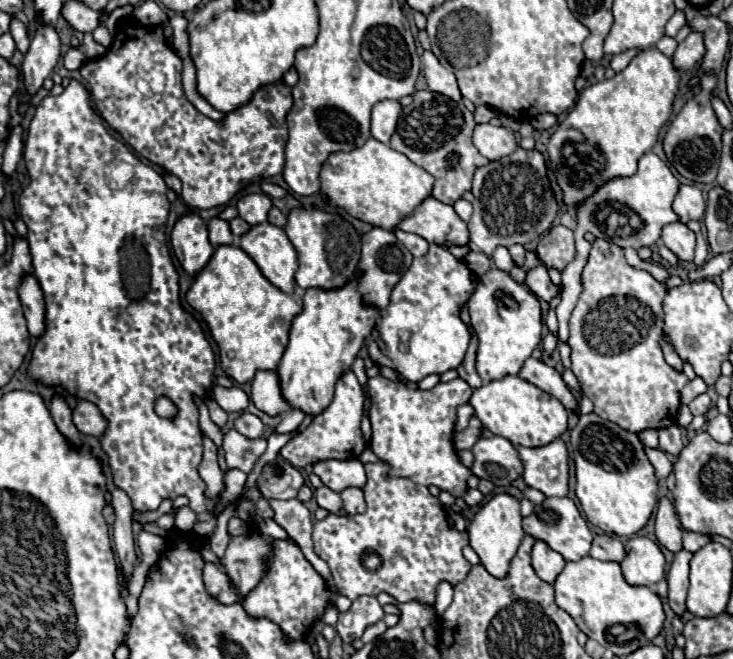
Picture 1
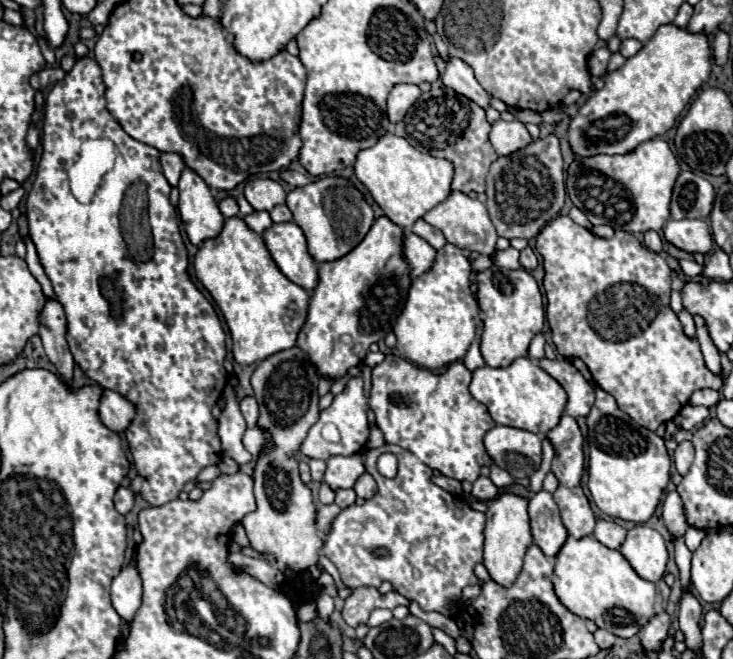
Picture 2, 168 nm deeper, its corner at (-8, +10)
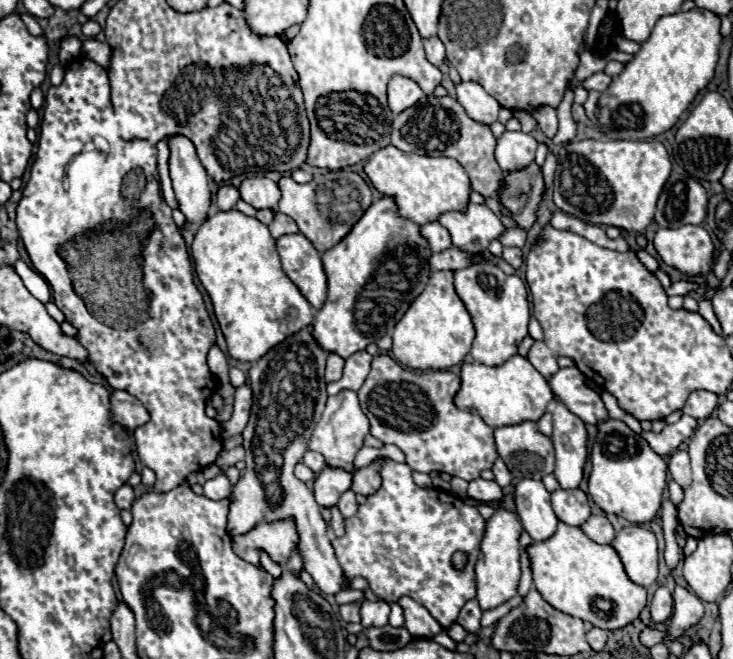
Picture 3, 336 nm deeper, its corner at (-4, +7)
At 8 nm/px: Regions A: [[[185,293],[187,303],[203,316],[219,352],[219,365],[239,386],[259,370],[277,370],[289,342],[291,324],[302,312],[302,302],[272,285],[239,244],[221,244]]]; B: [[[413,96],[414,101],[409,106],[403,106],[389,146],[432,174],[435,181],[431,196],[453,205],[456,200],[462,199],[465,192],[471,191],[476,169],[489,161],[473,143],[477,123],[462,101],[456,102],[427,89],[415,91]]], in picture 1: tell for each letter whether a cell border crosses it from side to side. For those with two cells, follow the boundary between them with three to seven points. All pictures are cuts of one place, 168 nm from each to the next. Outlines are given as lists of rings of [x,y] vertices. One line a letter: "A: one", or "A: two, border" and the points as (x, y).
A: one
B: one

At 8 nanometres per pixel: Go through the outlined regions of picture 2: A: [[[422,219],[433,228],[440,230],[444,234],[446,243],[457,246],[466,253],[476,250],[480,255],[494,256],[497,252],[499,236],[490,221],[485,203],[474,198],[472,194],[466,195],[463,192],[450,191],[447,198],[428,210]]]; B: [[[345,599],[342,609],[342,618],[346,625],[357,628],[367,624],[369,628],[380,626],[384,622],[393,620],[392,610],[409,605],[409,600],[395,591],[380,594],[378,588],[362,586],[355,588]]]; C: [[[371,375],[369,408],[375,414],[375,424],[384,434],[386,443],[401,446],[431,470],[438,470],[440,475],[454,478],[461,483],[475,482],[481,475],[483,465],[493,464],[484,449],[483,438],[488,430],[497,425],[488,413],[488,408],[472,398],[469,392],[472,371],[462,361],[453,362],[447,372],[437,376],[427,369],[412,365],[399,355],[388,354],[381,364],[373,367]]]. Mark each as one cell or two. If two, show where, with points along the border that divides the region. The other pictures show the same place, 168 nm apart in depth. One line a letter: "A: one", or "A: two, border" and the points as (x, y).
A: one
B: two, border (391, 611), (386, 608), (377, 607), (368, 616), (367, 623)
C: one

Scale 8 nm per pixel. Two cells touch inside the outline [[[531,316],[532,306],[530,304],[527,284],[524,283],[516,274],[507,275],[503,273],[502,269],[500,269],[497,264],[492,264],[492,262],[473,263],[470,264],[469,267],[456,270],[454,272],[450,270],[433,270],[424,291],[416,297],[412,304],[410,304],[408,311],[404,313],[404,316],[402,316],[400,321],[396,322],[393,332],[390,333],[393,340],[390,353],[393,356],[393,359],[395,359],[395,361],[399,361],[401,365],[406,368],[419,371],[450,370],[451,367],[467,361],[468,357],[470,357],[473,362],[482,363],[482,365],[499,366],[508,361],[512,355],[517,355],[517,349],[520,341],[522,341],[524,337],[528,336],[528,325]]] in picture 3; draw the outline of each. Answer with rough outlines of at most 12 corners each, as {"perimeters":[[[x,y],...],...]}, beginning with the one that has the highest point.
{"perimeters":[[[497,264],[453,272],[475,327],[469,357],[517,355],[532,316],[527,284]],[[433,270],[396,322],[412,370],[467,361],[475,327],[453,271]]]}

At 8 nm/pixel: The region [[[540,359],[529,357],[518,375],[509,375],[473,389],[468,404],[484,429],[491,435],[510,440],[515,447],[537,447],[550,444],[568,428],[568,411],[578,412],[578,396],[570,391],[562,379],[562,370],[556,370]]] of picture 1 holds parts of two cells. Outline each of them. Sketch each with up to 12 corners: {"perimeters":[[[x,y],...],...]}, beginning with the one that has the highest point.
{"perimeters":[[[529,357],[517,376],[578,412],[578,396],[556,370]],[[517,375],[473,389],[484,432],[515,447],[568,428],[560,400]]]}

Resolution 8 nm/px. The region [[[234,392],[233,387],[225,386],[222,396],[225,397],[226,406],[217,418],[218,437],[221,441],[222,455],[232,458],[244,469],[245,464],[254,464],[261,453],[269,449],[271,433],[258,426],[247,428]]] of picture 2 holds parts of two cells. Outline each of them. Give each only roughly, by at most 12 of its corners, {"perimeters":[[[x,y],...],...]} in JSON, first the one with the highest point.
{"perimeters":[[[230,385],[218,421],[221,453],[242,469],[254,464],[242,438],[247,424]],[[258,426],[247,428],[244,448],[257,461],[271,445],[271,433]]]}

